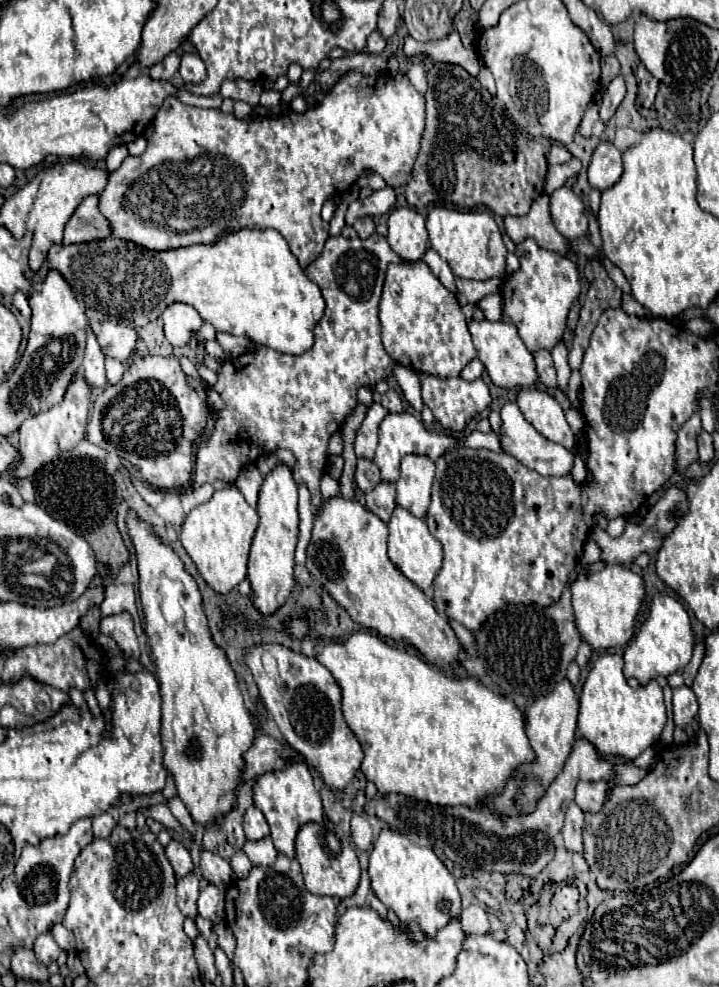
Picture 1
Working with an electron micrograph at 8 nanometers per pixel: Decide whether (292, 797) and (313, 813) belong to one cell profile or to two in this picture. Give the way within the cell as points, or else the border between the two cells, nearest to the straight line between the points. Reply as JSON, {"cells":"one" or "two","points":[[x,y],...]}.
{"cells":"one","points":[[303,792],[315,811]]}

